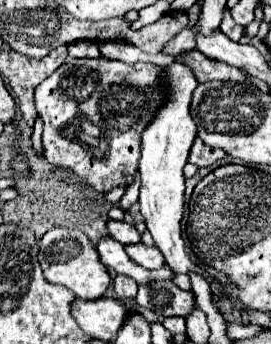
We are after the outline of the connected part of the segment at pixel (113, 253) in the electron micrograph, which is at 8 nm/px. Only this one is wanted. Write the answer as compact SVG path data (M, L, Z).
M111 237L107 239L101 239L99 245L97 245L97 251L99 251L99 257L101 257L101 263L109 269L113 269L115 273L123 273L123 275L129 275L131 279L135 279L137 283L141 285L149 285L153 281L159 280L171 280L173 278L173 272L169 269L161 268L155 271L149 271L149 269L143 269L141 265L133 263L123 245Z

